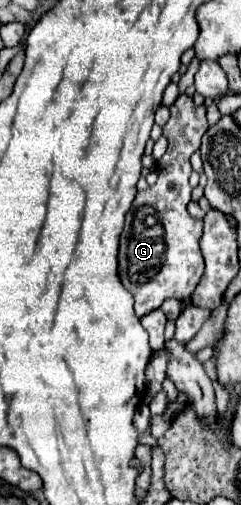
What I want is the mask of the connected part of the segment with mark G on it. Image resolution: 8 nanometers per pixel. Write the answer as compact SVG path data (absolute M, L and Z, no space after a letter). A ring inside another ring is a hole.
M179 94L177 102L171 106L171 118L163 126L169 148L157 160L159 178L145 192L137 192L133 206L127 212L119 246L119 278L135 296L137 316L157 310L167 298L189 300L199 278L203 276L203 258L199 252L203 222L189 216L187 204L191 200L191 154L199 148L207 128L205 106L195 106L191 96Z

